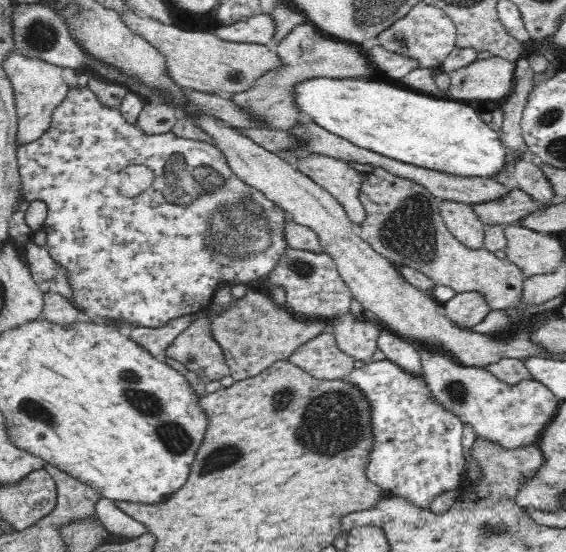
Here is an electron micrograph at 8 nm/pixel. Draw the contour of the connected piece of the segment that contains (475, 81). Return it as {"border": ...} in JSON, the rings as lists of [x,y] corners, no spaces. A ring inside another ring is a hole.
{"border":[[[500,56],[450,72],[448,98],[459,102],[507,99],[515,85],[515,64]]]}

